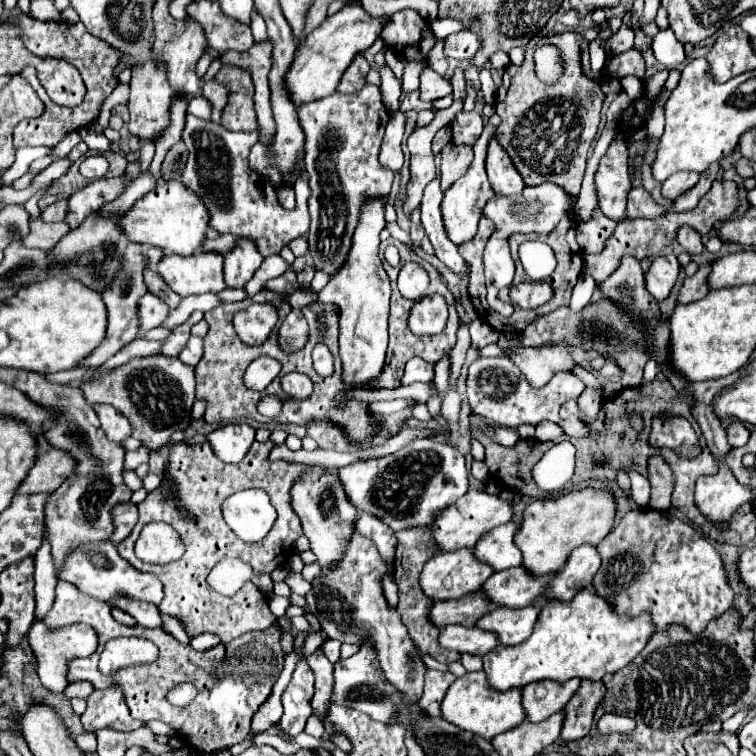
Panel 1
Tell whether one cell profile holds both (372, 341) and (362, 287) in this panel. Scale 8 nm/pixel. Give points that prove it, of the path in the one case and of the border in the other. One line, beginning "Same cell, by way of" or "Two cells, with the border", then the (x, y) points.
Same cell, by way of (366, 314)

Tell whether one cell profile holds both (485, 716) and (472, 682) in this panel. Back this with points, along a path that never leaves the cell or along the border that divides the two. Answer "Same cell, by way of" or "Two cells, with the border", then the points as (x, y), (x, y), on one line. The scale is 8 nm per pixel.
Same cell, by way of (472, 700)

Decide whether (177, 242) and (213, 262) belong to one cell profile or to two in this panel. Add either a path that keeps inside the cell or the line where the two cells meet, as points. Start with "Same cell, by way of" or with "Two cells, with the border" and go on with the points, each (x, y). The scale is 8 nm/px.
Two cells, with the border (164, 254), (174, 253), (176, 256), (188, 257), (199, 250)

